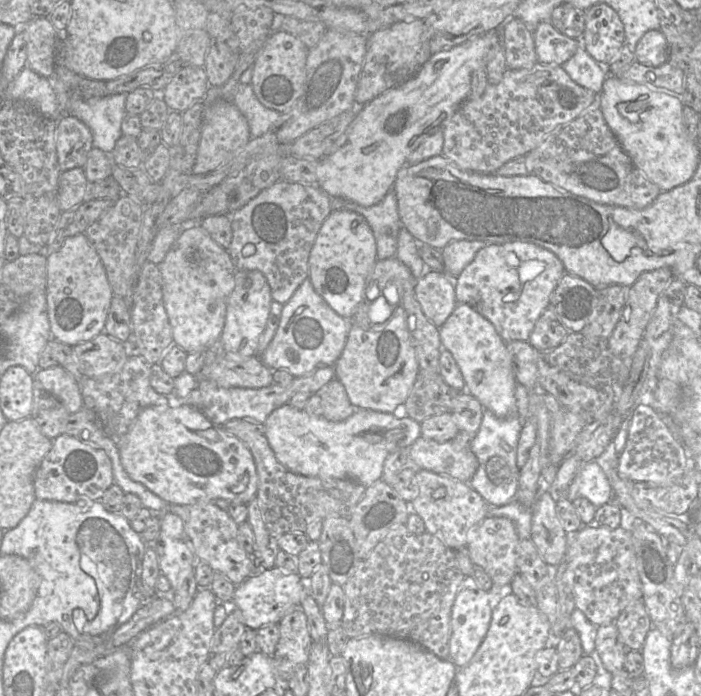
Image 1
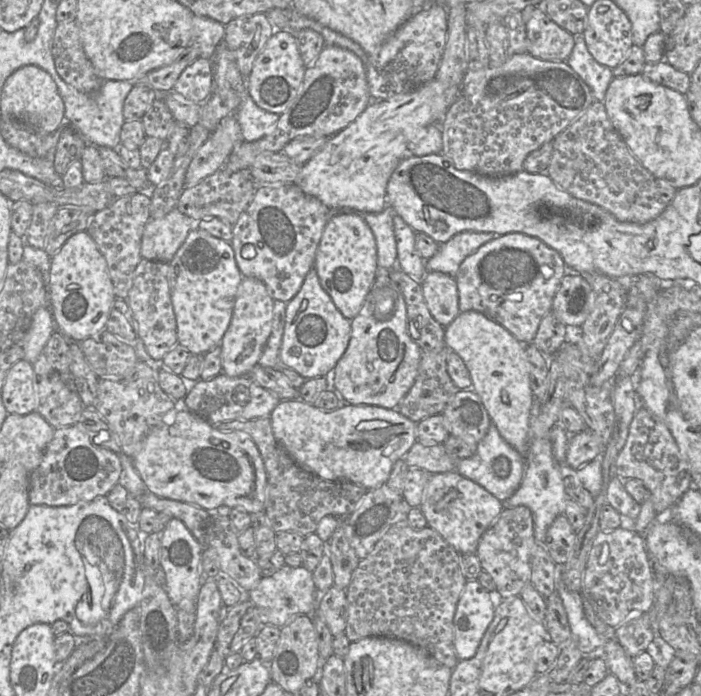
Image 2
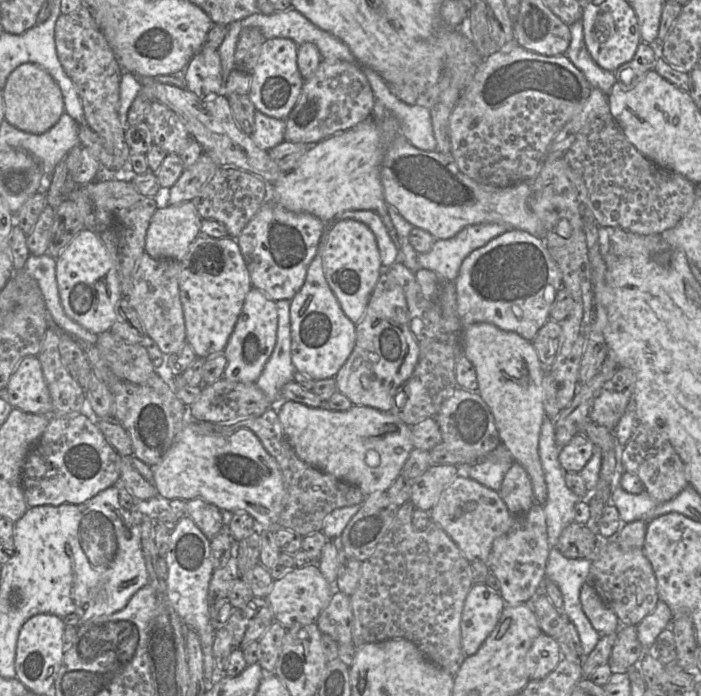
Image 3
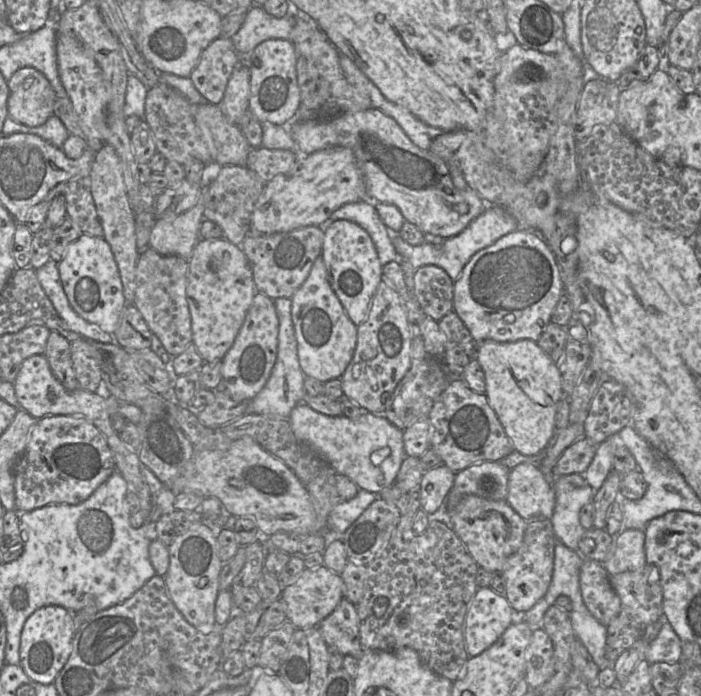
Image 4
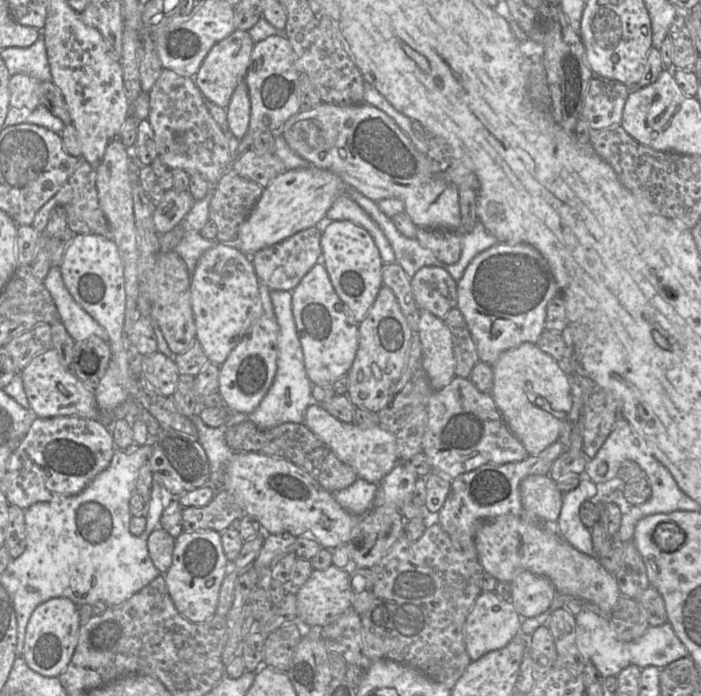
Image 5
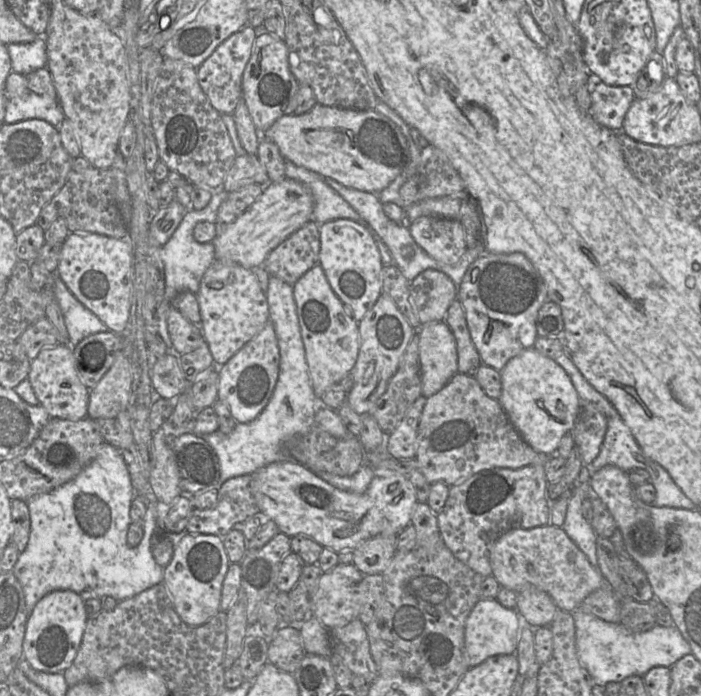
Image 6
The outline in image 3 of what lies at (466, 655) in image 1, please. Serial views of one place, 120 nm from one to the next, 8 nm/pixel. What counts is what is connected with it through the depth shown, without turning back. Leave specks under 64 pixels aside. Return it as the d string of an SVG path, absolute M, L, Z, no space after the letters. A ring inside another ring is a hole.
M485 583L474 584L471 587L464 602L460 623L462 649L466 656L471 656L480 649L497 625L505 606L500 593L493 591Z

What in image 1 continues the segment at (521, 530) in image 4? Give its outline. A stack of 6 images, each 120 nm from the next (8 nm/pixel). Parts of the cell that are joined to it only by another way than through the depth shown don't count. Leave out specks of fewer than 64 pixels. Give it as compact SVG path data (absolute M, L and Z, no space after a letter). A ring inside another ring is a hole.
M416 469L418 496L410 503L410 510L419 515L426 532L440 538L449 548L464 547L472 528L488 516L489 504L470 485L447 475Z

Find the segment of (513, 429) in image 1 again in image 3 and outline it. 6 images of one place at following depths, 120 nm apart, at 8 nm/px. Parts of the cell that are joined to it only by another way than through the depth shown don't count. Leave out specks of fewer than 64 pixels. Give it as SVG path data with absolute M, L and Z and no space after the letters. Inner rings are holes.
M501 443L496 449L480 461L462 468L462 473L480 484L495 491L500 491L505 474L515 459Z

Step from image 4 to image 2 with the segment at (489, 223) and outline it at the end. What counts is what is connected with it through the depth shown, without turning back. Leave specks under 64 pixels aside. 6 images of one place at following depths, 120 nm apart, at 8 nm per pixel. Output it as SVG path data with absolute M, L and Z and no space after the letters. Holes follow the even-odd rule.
M465 231L439 245L434 256L425 260L427 271L439 271L456 278L463 260L487 242L500 236L491 232Z

